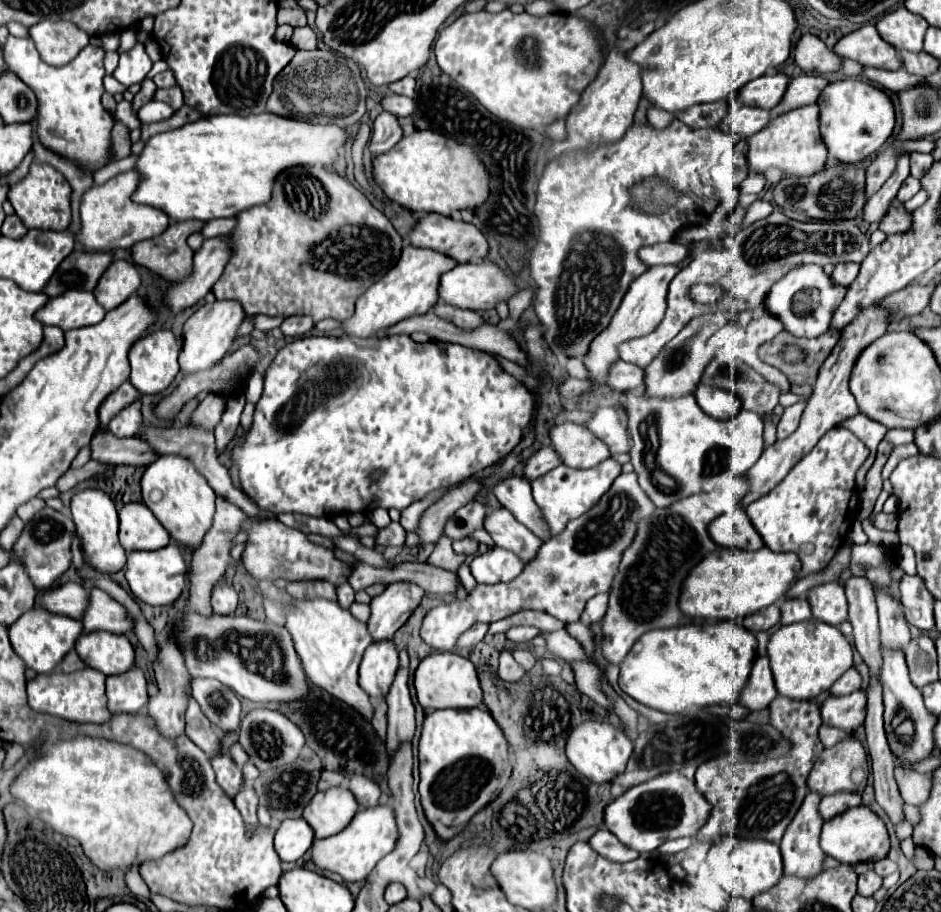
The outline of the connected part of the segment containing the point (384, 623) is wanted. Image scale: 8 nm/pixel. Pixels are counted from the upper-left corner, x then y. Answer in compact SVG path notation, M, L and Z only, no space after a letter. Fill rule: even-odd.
M404 580L388 584L386 590L372 598L372 616L368 620L368 628L374 640L392 638L398 628L412 616L418 608L424 592L418 584Z

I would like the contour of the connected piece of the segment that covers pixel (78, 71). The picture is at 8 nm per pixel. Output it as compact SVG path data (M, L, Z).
M8 36L4 44L4 62L16 72L16 76L26 82L38 98L38 114L36 114L36 134L42 146L56 152L58 156L74 162L84 172L94 172L104 168L112 160L112 144L110 130L114 126L114 118L104 110L100 98L104 94L102 66L104 50L88 44L72 62L66 66L50 66L42 62L34 42L30 38L14 38Z

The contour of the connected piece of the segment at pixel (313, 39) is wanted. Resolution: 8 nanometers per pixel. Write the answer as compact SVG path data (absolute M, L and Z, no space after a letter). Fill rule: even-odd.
M296 28L294 30L294 36L292 36L292 44L298 48L298 50L316 50L316 44L318 44L318 36L308 28Z

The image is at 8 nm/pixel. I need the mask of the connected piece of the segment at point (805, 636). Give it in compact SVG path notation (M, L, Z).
M808 620L778 628L768 640L768 658L778 694L794 700L810 700L828 692L830 686L852 666L852 646L836 626Z

